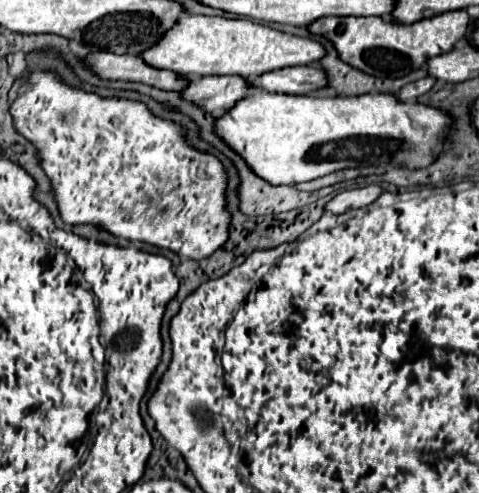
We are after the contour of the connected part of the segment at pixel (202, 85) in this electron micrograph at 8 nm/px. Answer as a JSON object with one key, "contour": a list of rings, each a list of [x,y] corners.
{"contour":[[[201,76],[189,80],[181,90],[181,98],[197,104],[205,114],[217,116],[223,108],[235,106],[237,100],[251,94],[249,82],[241,76]]]}

